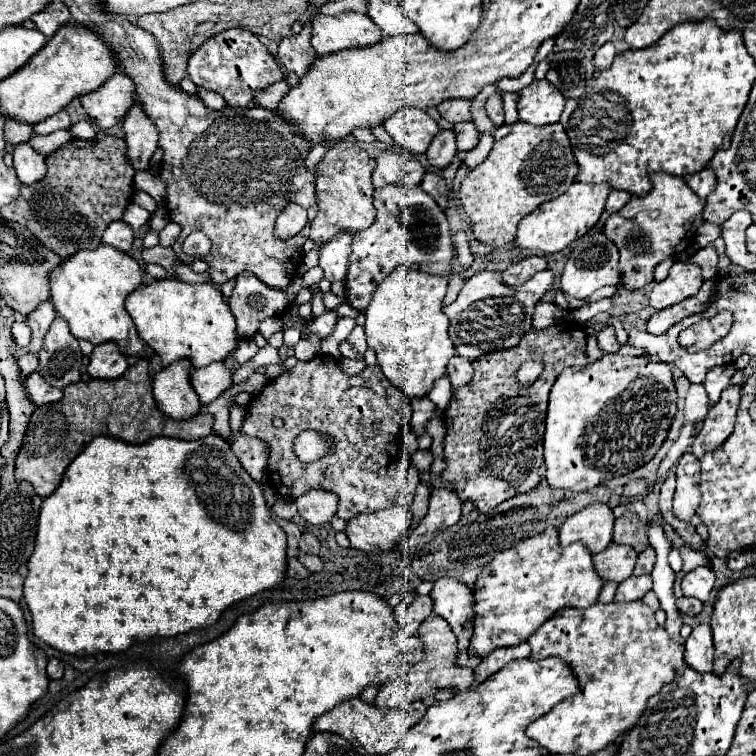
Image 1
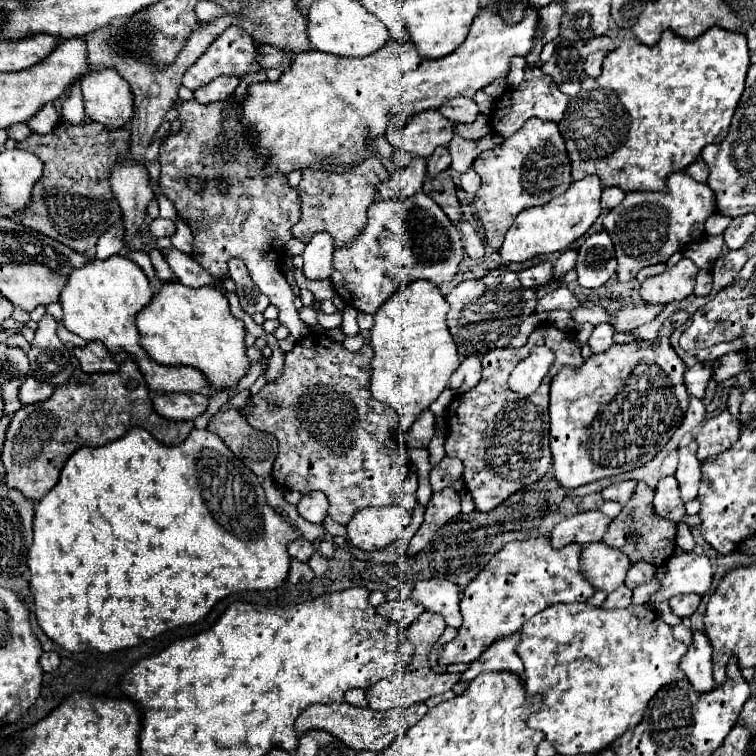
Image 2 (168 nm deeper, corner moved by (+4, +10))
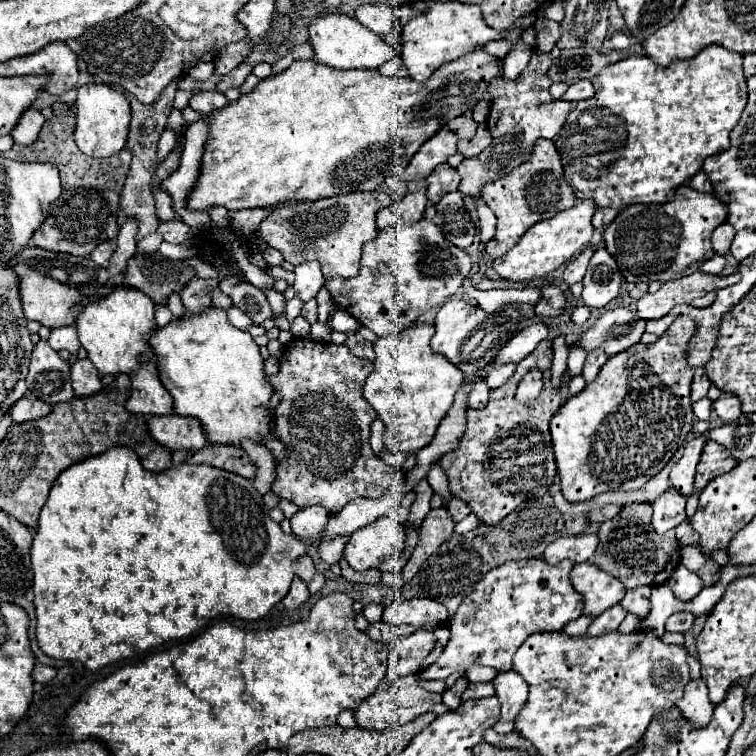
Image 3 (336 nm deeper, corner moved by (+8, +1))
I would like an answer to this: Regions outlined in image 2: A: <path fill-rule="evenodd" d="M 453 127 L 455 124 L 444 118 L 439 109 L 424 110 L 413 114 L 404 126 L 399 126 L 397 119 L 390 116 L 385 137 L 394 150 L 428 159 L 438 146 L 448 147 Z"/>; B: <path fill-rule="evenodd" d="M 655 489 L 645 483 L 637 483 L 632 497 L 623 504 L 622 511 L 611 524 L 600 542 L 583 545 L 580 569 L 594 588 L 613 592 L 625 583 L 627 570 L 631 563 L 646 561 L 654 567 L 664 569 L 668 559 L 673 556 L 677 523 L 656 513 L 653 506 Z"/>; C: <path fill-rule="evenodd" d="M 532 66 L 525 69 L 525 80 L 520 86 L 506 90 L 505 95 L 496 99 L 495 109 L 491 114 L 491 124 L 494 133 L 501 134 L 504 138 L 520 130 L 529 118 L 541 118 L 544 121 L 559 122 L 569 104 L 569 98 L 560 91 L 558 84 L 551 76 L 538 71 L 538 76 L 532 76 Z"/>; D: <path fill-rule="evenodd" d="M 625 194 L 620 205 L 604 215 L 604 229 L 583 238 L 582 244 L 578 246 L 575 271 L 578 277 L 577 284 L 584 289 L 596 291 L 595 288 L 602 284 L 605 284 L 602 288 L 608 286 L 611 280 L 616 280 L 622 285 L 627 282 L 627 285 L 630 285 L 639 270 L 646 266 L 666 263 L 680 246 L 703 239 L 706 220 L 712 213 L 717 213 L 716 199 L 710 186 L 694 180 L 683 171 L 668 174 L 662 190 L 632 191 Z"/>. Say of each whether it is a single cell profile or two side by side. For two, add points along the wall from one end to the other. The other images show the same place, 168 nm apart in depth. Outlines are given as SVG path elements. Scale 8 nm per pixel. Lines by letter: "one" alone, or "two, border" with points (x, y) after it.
A: one
B: two, border (600, 541), (621, 549), (631, 562)
C: one
D: two, border (603, 230), (609, 236), (614, 247), (616, 259), (614, 279)

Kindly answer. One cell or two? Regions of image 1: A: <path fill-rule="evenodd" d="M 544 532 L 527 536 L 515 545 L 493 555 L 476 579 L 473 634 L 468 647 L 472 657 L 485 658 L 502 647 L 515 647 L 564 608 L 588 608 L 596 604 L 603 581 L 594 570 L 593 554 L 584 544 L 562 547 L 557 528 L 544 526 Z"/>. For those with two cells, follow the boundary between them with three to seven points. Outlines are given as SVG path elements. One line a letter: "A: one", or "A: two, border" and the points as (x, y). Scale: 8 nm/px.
A: one

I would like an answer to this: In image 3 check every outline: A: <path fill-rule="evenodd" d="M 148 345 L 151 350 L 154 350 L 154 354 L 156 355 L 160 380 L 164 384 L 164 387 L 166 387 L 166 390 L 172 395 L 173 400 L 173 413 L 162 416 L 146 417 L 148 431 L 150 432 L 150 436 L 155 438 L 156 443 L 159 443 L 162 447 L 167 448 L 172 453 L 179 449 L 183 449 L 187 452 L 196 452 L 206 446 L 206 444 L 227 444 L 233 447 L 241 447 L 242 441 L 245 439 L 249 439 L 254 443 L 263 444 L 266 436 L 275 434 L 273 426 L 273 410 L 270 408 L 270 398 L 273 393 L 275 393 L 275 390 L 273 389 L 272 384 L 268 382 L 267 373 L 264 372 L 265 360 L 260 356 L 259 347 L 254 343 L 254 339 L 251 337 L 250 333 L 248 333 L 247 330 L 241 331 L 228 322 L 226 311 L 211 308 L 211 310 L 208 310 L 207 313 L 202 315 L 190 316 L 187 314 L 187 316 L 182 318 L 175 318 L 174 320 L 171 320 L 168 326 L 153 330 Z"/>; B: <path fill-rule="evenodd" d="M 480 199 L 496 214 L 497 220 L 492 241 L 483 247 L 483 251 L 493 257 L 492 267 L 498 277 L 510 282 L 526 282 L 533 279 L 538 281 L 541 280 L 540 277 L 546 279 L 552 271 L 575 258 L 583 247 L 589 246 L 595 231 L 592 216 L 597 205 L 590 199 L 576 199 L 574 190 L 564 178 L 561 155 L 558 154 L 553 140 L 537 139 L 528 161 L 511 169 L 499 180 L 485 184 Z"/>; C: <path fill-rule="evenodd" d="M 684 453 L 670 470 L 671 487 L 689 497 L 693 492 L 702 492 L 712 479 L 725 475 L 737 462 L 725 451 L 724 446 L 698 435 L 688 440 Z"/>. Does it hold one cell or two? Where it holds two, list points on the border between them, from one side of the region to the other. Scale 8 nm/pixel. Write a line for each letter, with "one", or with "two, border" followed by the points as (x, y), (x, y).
A: two, border (173, 412), (181, 416), (193, 417), (201, 427), (207, 443)
B: two, border (577, 200), (569, 208), (560, 210), (550, 218), (536, 222), (506, 252), (494, 260)
C: two, border (709, 440), (701, 451), (694, 473), (692, 487), (695, 491)

